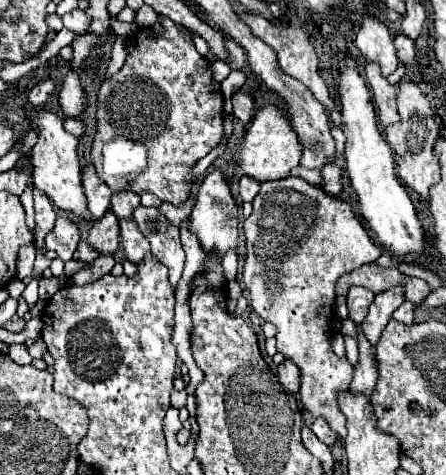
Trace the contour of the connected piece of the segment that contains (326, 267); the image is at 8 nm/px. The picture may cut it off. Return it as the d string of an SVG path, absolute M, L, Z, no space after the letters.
M288 176L274 182L262 182L260 192L254 198L254 212L244 222L244 236L246 236L246 262L242 280L250 294L250 304L254 312L272 322L278 328L276 340L278 350L298 364L302 372L302 386L300 386L300 400L304 408L312 414L312 418L324 418L326 424L340 436L346 436L346 416L338 406L338 392L350 386L352 380L352 366L346 358L338 358L330 348L330 338L334 334L332 322L336 318L334 312L334 286L336 280L360 268L366 262L376 262L382 254L382 248L374 244L362 222L352 214L352 206L342 202L322 188L308 184L302 178Z

